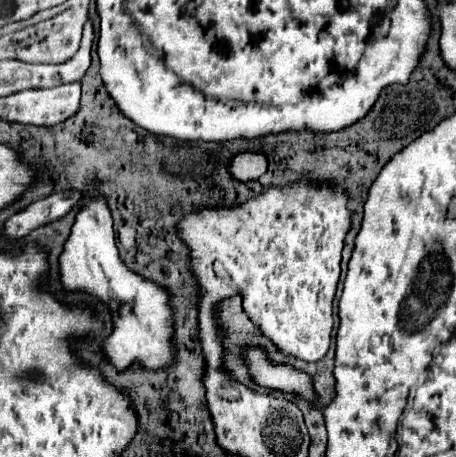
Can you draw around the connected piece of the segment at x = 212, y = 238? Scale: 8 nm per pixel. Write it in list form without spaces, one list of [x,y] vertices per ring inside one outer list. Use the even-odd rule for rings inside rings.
[[[304,182],[300,184],[292,184],[288,188],[274,188],[270,186],[268,190],[264,190],[260,196],[256,198],[250,198],[248,202],[244,204],[234,204],[232,208],[212,208],[212,210],[202,210],[200,214],[188,214],[184,216],[182,224],[180,224],[180,236],[182,240],[190,246],[190,256],[192,256],[192,272],[196,274],[198,278],[198,286],[202,290],[202,302],[200,302],[200,332],[204,334],[204,340],[202,340],[202,348],[204,348],[204,354],[206,354],[206,334],[208,332],[214,332],[214,336],[220,336],[220,326],[216,322],[216,304],[220,304],[222,300],[228,300],[236,294],[242,296],[242,308],[246,310],[250,322],[254,326],[258,326],[258,330],[280,350],[280,352],[286,352],[294,358],[300,358],[308,363],[315,363],[322,360],[330,348],[330,332],[332,332],[332,302],[334,302],[334,294],[336,294],[336,284],[338,284],[338,278],[340,278],[340,252],[342,252],[342,246],[344,246],[344,236],[350,228],[350,212],[346,208],[346,194],[338,188],[328,188],[328,186],[322,186],[322,188],[306,188]],[[214,264],[222,264],[222,272],[216,272],[214,270]]]

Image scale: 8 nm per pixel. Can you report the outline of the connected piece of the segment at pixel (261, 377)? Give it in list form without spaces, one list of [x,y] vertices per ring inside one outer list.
[[[252,348],[246,352],[246,360],[252,372],[252,378],[260,386],[268,386],[282,392],[294,392],[305,400],[313,399],[313,386],[311,377],[305,372],[298,372],[288,366],[274,366],[266,360],[264,352]]]

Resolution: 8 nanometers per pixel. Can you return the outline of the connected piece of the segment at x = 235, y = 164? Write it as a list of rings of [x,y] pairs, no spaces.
[[[244,152],[238,154],[232,160],[230,172],[236,180],[240,182],[250,182],[250,180],[258,180],[260,176],[264,176],[268,170],[268,158],[260,152]]]

